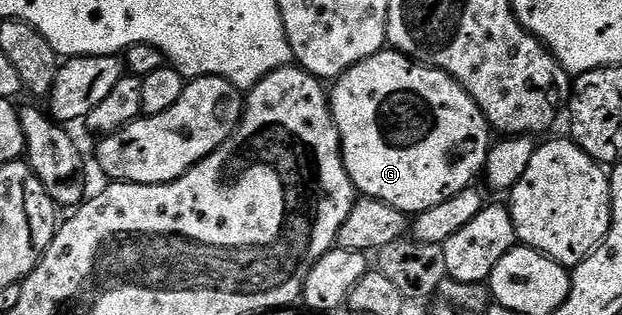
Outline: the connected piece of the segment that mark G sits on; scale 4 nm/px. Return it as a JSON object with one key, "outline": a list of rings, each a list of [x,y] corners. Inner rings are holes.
{"outline":[[[384,50],[378,52],[376,56],[365,58],[357,66],[353,66],[348,72],[341,74],[339,79],[330,85],[329,99],[331,113],[339,131],[339,146],[343,150],[343,165],[349,178],[355,183],[356,193],[385,202],[402,212],[418,214],[433,206],[441,206],[441,202],[449,202],[449,198],[461,194],[461,190],[472,187],[478,181],[475,179],[478,176],[480,179],[481,173],[486,169],[487,153],[493,143],[492,129],[488,128],[483,111],[476,106],[470,94],[452,76],[441,70],[429,68],[425,64],[416,64],[408,56],[402,56],[400,52]]]}

